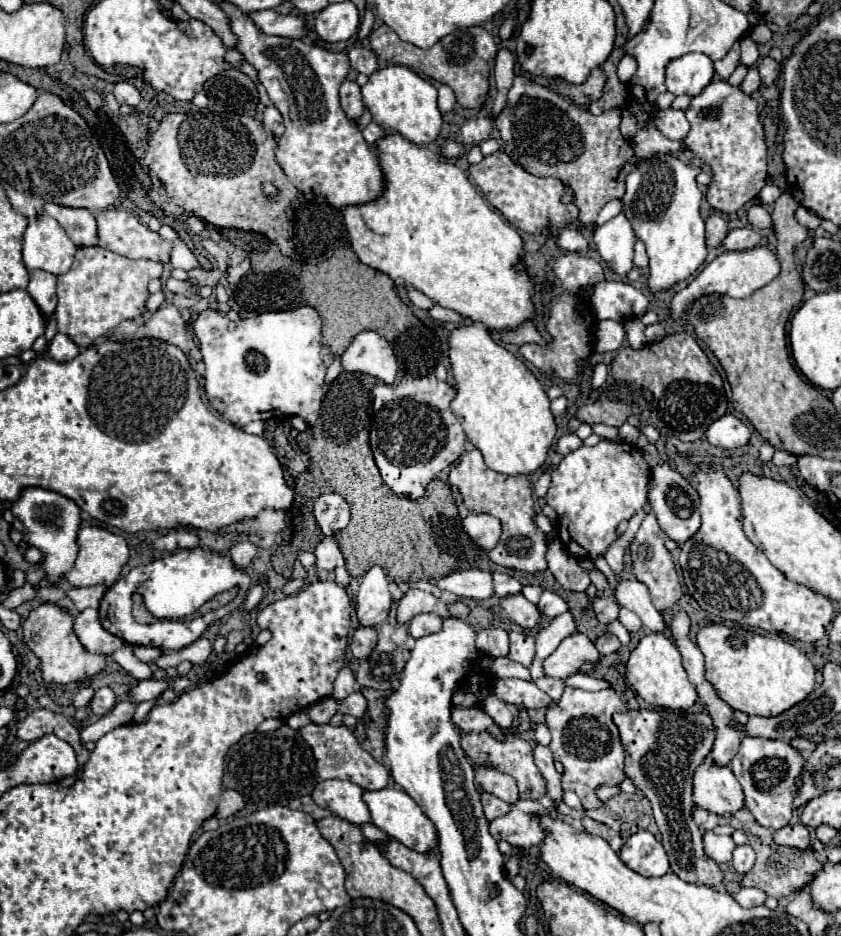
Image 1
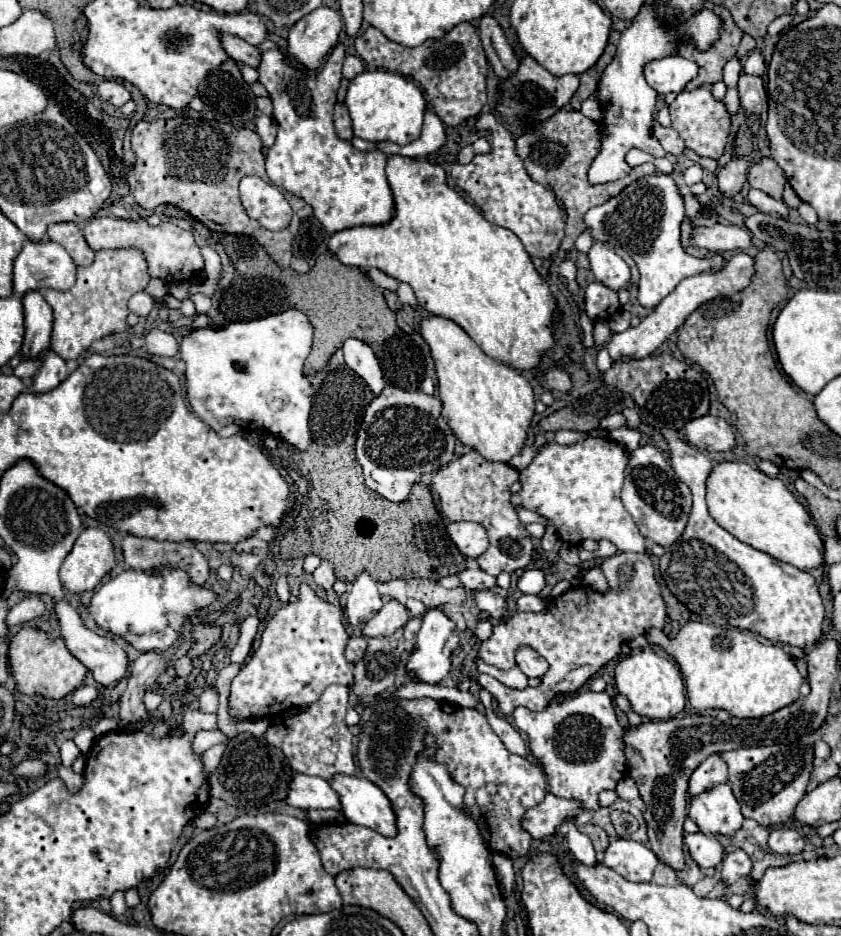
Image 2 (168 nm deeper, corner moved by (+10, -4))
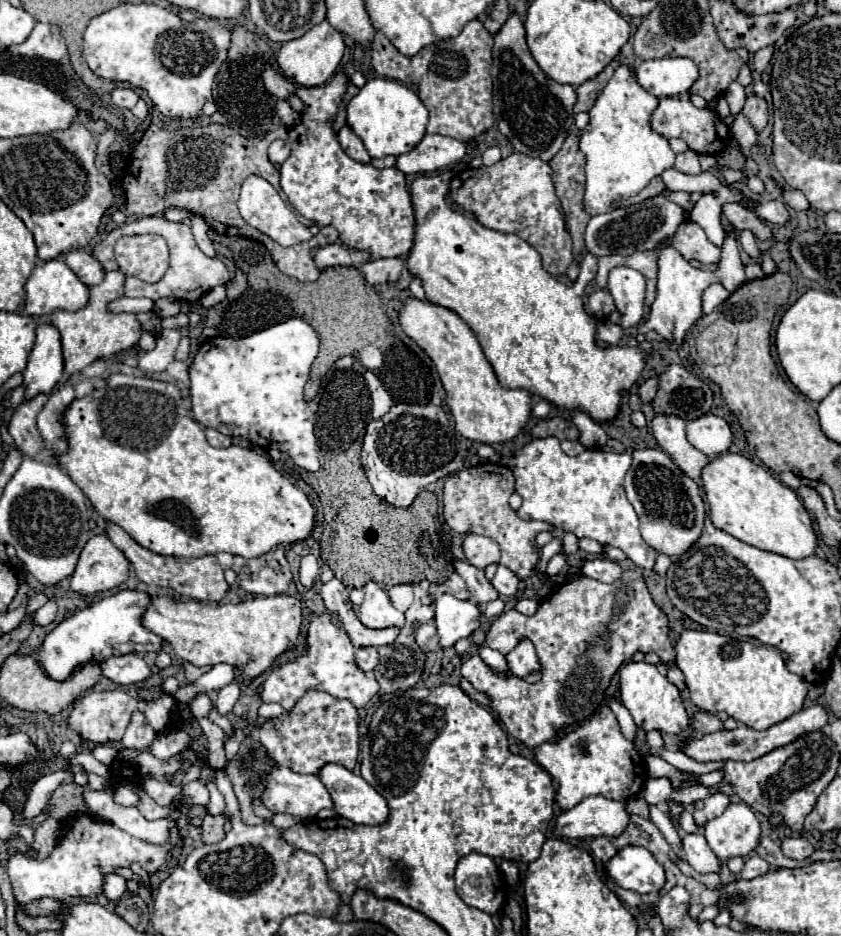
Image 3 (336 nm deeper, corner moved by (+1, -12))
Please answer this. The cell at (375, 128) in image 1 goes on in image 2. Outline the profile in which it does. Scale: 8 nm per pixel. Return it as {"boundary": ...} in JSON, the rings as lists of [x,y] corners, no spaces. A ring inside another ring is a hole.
{"boundary":[[[427,110],[419,140],[415,140],[415,142],[411,142],[407,146],[399,146],[399,144],[393,144],[393,142],[379,142],[377,148],[381,152],[385,152],[387,156],[419,158],[419,156],[427,156],[431,152],[437,152],[445,144],[445,140],[447,140],[447,136],[445,136],[443,122],[431,110]]]}

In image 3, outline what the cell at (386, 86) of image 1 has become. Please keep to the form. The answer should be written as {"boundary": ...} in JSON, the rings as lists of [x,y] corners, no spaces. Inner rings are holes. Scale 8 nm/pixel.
{"boundary":[[[374,78],[360,88],[360,92],[348,104],[348,126],[360,136],[372,158],[384,158],[388,154],[400,156],[414,150],[426,134],[428,110],[414,90],[408,86],[388,80]]]}

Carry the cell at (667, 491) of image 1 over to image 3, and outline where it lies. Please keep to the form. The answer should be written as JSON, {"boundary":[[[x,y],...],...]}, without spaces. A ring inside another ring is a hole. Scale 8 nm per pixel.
{"boundary":[[[634,450],[632,458],[634,462],[626,474],[626,496],[638,514],[642,538],[656,552],[680,556],[698,540],[704,528],[706,504],[698,494],[698,486],[662,450]]]}

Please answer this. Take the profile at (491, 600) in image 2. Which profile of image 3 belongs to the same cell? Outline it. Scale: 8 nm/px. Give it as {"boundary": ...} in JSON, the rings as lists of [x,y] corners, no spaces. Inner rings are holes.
{"boundary":[[[454,562],[456,572],[464,578],[464,582],[468,584],[470,590],[470,598],[478,604],[488,604],[492,600],[498,600],[498,592],[494,590],[494,586],[484,578],[484,570],[478,570],[466,562]]]}

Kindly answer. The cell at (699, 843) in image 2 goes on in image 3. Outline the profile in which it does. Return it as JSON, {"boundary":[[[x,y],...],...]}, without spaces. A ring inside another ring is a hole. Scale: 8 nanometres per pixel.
{"boundary":[[[702,832],[698,834],[686,834],[682,840],[684,852],[686,852],[686,862],[696,870],[696,872],[720,872],[722,864],[720,860],[714,856],[714,852],[710,850],[710,846],[706,844],[706,838],[702,836]]]}

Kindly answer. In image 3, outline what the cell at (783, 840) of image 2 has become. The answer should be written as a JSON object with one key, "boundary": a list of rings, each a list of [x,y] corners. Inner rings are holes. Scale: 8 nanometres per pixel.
{"boundary":[[[790,836],[782,840],[782,852],[784,856],[794,858],[794,860],[806,860],[808,856],[812,856],[814,846],[802,836]]]}

